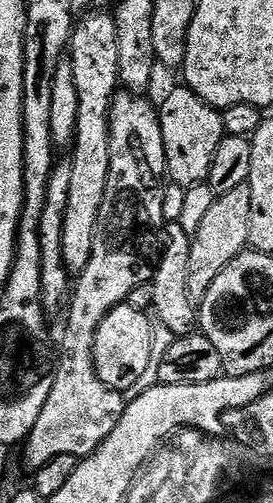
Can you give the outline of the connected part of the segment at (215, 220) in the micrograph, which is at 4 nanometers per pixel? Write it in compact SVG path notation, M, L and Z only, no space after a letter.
M249 186L232 189L232 193L224 193L212 201L212 209L200 221L200 229L190 241L188 253L188 289L191 300L201 300L208 285L220 277L225 269L237 255L241 255L248 247L248 217L252 214L252 197Z

